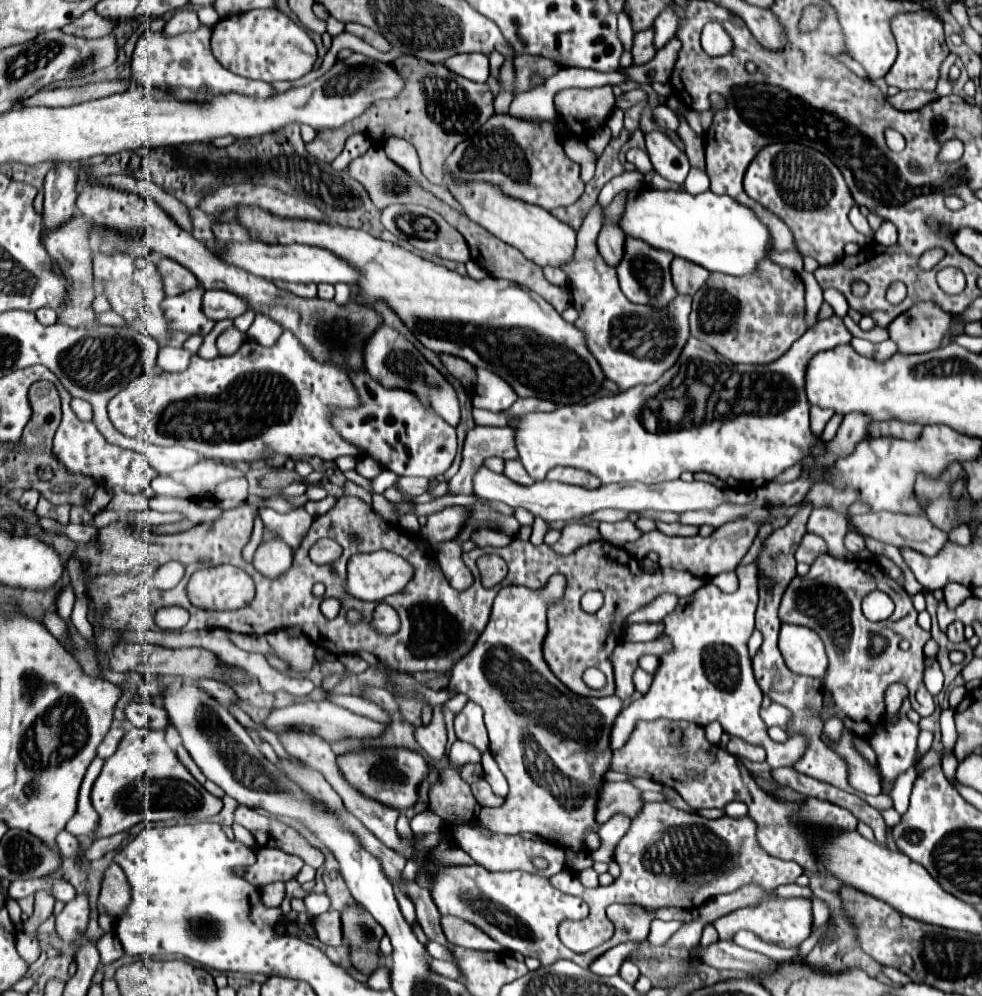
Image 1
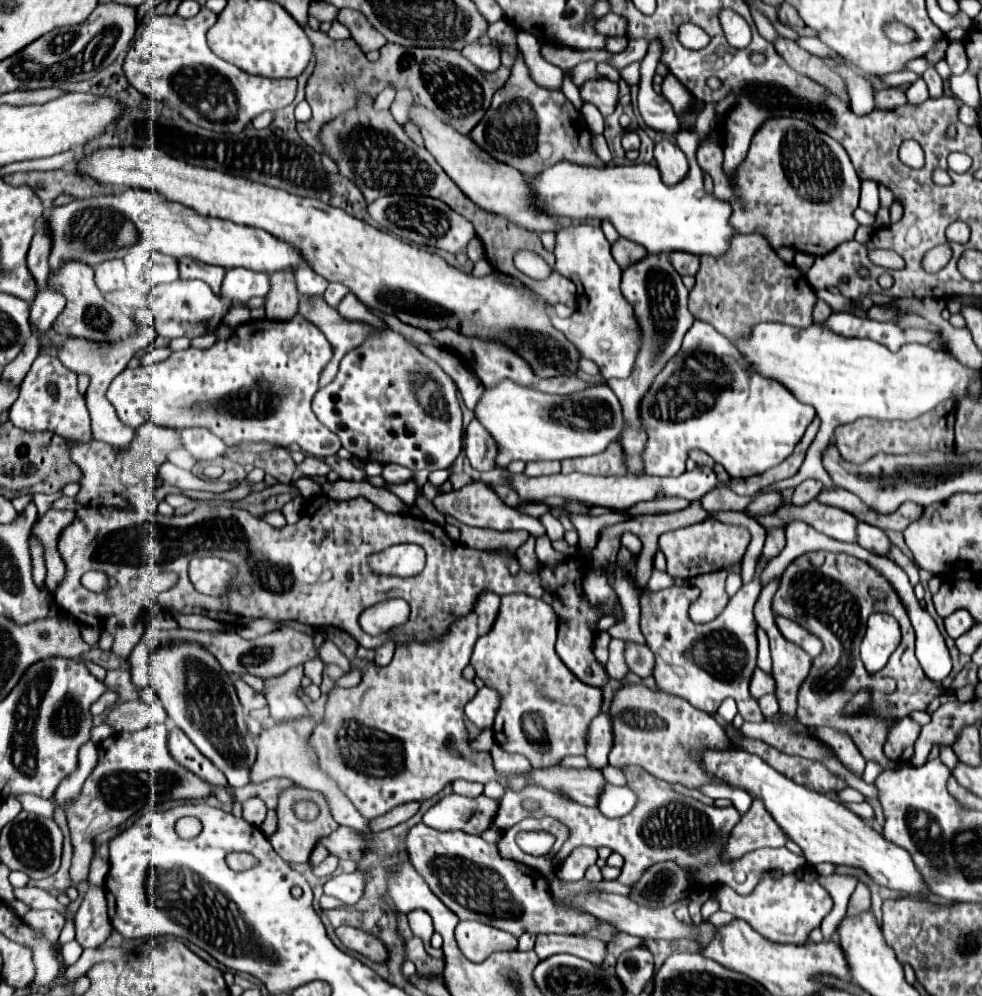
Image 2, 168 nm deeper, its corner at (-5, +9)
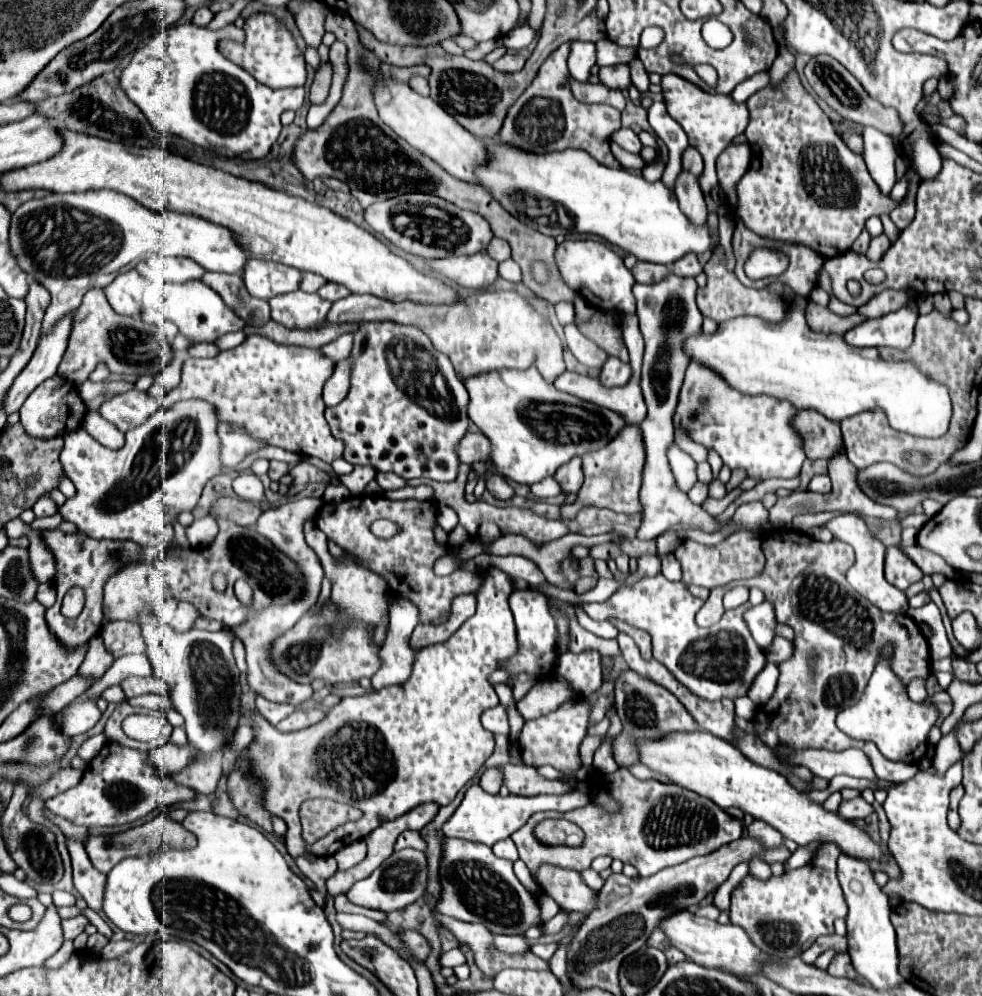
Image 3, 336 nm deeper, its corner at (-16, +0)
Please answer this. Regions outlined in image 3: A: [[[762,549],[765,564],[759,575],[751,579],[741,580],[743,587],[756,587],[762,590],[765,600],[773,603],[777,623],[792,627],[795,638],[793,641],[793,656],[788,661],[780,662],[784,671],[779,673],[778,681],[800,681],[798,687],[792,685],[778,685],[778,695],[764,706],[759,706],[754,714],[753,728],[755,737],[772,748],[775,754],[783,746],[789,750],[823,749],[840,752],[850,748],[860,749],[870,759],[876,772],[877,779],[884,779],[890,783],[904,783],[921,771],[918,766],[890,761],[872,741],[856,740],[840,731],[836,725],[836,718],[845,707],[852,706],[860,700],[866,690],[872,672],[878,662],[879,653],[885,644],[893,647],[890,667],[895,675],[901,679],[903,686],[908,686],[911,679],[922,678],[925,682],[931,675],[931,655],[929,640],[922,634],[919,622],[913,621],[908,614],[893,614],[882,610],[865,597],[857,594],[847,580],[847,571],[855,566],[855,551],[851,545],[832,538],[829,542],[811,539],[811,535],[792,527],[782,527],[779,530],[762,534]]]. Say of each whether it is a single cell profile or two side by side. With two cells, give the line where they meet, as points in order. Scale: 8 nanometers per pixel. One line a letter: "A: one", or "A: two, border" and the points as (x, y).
A: one

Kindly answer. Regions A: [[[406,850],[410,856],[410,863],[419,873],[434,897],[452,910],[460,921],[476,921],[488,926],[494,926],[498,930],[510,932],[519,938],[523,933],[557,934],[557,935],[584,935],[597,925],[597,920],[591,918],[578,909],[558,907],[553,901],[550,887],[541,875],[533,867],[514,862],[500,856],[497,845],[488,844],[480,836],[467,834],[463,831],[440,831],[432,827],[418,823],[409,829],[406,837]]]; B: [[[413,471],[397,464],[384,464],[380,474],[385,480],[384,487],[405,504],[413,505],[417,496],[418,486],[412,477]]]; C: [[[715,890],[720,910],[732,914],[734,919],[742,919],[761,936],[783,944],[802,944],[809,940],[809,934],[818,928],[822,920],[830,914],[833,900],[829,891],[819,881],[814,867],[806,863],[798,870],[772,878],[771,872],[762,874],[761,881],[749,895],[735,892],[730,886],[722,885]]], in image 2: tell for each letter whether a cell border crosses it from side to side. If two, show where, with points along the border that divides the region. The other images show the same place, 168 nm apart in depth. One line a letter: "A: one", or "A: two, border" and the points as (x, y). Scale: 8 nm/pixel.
A: one
B: two, border (412, 480), (400, 483), (385, 483)
C: one

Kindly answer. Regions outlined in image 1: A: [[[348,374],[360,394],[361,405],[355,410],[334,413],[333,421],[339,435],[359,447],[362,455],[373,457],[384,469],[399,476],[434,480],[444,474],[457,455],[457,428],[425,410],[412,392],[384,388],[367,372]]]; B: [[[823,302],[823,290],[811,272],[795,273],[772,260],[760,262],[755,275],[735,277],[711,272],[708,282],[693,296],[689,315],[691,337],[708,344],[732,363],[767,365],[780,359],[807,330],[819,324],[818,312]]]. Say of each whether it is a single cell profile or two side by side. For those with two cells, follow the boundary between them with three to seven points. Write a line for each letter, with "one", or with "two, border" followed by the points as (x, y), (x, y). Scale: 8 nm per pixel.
A: one
B: two, border (799, 273), (799, 277), (804, 285), (803, 318), (808, 329)

